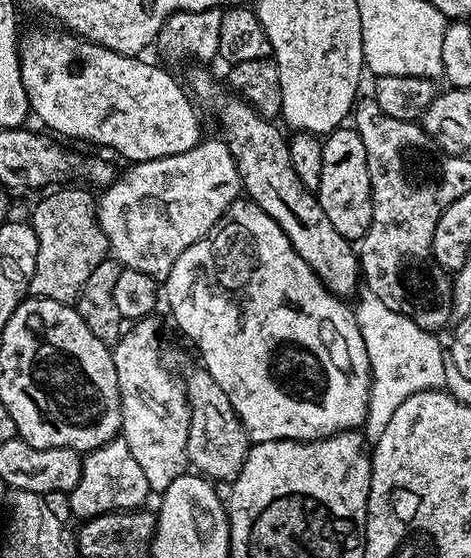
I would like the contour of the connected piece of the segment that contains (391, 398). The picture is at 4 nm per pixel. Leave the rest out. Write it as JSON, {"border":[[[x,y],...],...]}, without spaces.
{"border":[[[363,288],[354,312],[371,364],[371,395],[368,397],[367,419],[362,426],[365,438],[372,443],[382,437],[394,412],[410,397],[424,390],[445,386],[446,353],[431,330],[418,327],[408,316],[387,307],[378,295]]]}

